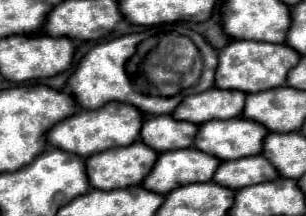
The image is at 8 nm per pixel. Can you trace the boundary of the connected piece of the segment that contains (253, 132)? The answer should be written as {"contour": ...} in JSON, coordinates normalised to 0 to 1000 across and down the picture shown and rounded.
{"contour":[[[690,556],[650,583],[637,685],[716,741],[781,741],[801,722],[846,722],[873,620],[879,602],[833,556]]]}

